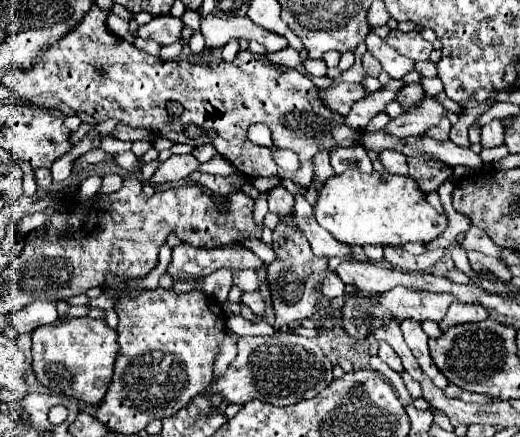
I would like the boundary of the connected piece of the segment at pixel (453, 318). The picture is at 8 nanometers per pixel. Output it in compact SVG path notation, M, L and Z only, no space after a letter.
M452 302L448 308L448 314L444 316L444 320L438 326L442 332L446 332L452 326L480 322L484 318L488 318L488 310L484 310L482 306L460 306L460 302Z

